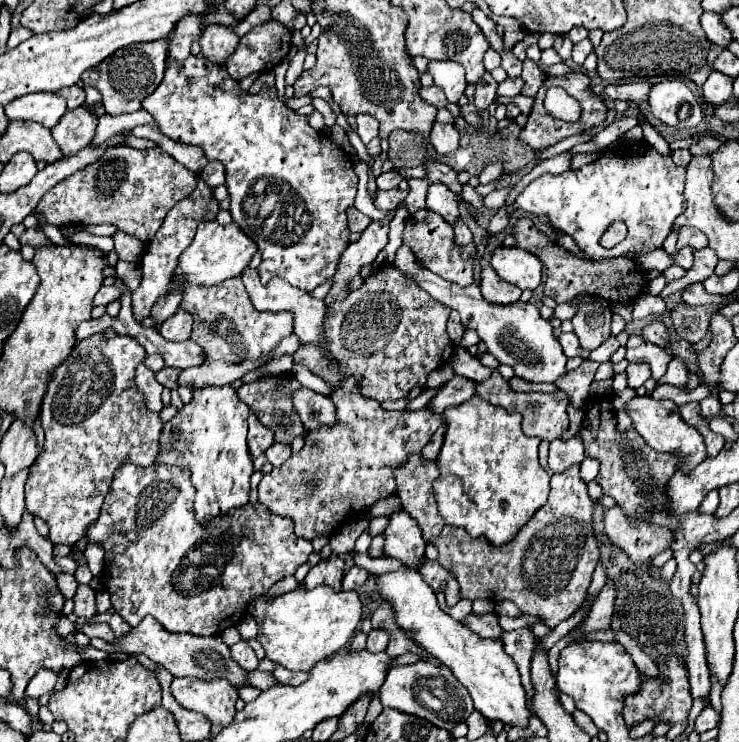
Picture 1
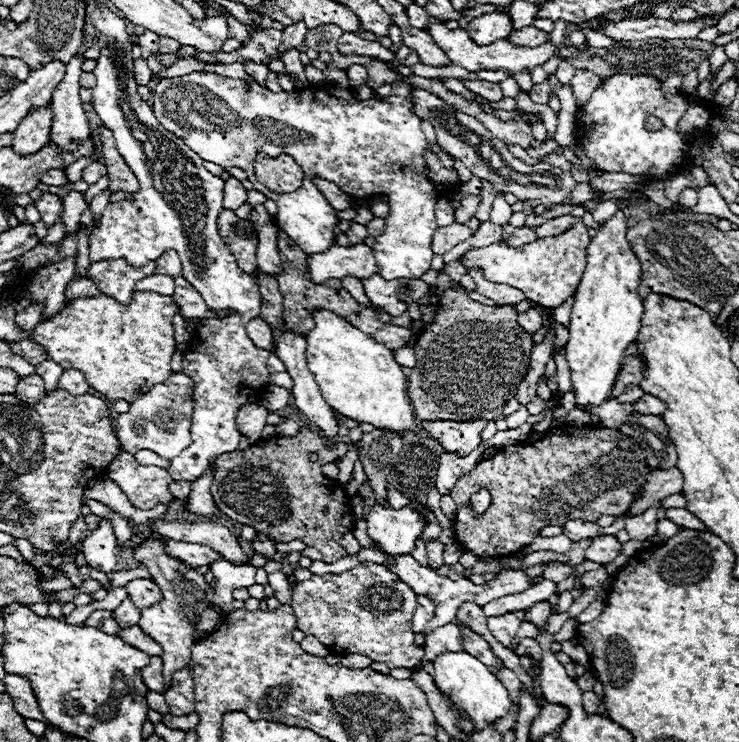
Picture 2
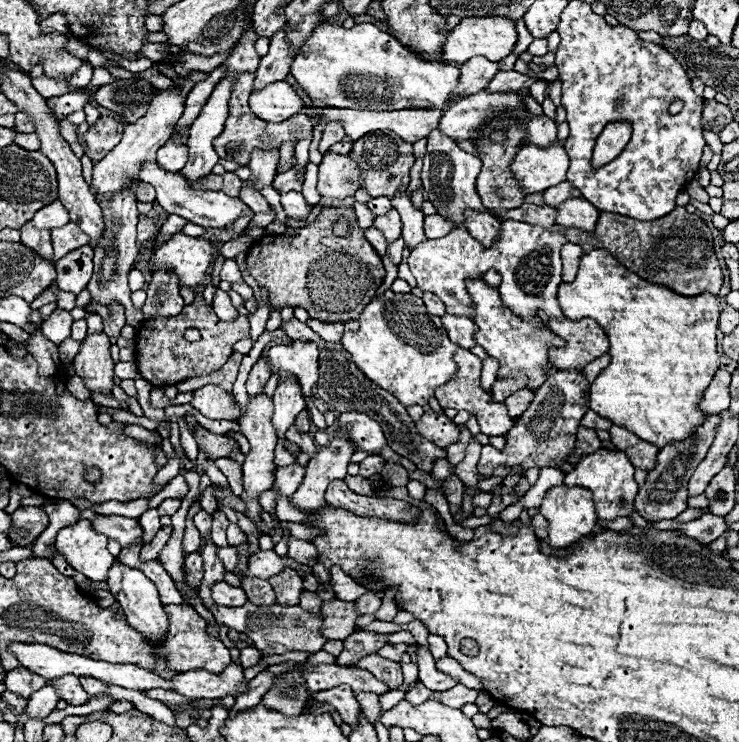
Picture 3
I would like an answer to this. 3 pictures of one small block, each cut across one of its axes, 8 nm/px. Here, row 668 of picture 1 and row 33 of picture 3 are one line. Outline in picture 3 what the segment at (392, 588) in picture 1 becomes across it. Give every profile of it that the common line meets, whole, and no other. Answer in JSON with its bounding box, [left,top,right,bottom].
[442,16,518,64]

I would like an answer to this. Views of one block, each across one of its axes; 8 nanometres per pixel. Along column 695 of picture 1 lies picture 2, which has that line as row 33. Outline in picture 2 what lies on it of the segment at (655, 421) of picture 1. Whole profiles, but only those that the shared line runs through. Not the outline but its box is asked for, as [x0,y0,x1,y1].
[426,24,578,72]

